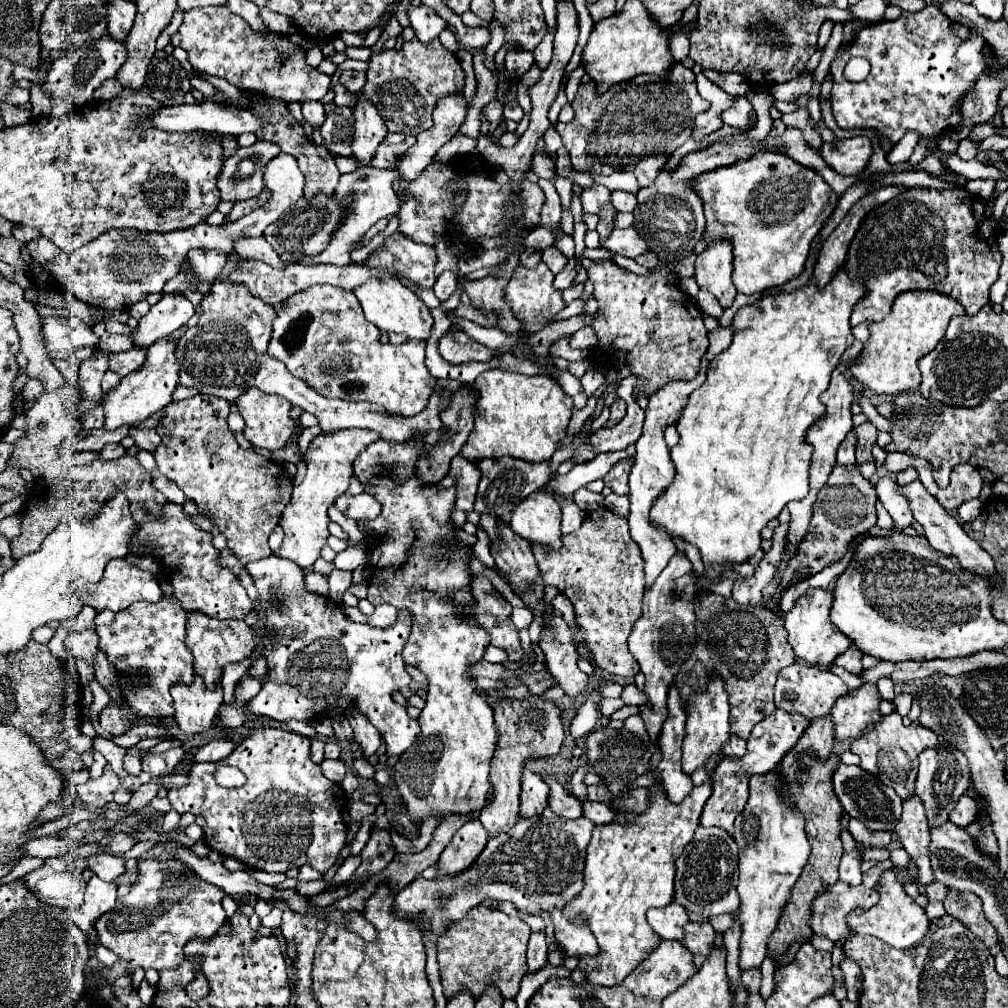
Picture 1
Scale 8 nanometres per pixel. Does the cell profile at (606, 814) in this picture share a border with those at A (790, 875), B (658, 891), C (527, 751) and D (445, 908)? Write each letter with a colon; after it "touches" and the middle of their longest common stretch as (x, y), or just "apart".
A: apart
B: touches (615, 821)
C: apart
D: touches (589, 819)

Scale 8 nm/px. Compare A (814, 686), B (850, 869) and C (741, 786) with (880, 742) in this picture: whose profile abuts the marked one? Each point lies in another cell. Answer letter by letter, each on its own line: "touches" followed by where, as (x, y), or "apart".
A: apart
B: apart
C: apart

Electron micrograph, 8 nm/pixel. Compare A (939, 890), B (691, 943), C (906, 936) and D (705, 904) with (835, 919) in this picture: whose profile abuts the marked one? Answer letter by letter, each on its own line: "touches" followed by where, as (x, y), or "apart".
A: apart
B: apart
C: touches (861, 908)
D: apart

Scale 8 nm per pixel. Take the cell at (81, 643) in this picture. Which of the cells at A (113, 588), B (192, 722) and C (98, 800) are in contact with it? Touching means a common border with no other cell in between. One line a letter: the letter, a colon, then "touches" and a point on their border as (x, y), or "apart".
A: apart
B: apart
C: apart

